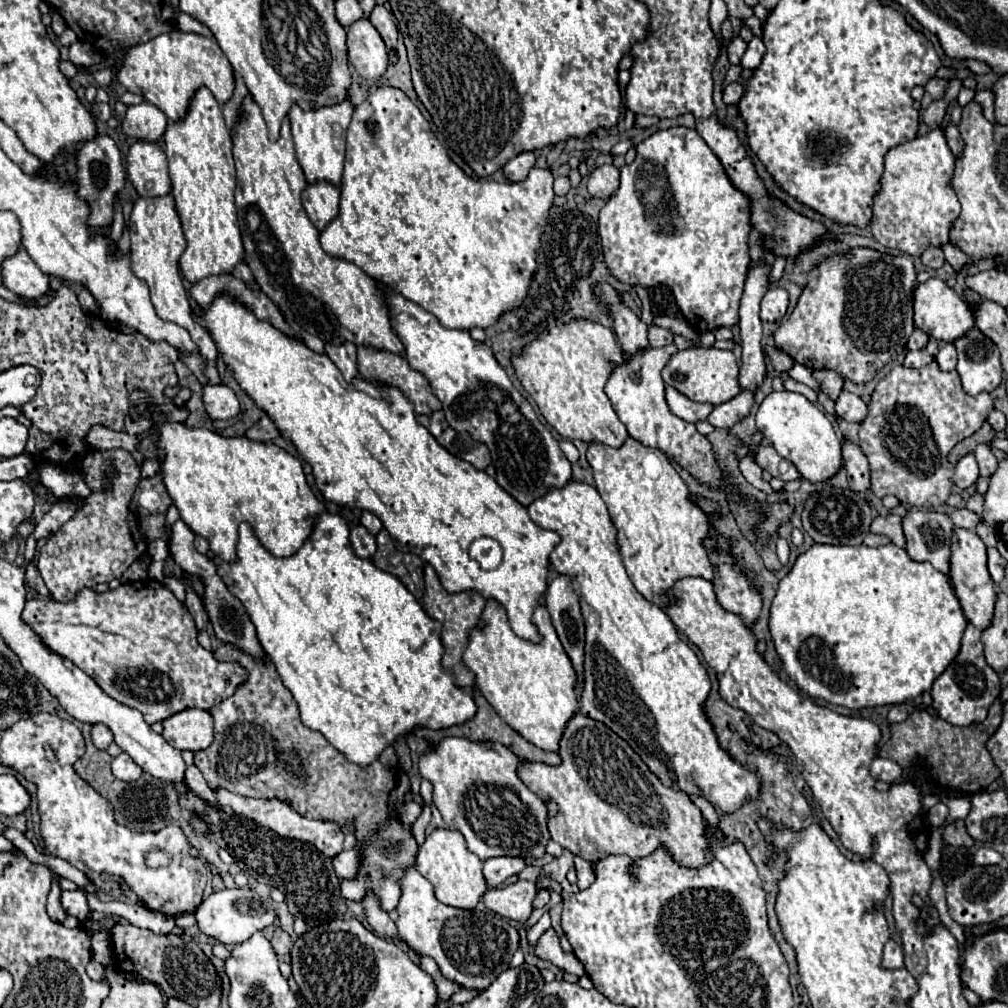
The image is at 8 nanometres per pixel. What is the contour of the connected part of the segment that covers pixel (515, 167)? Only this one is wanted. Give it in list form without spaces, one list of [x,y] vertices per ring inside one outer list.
[[[521,152],[519,156],[515,156],[513,160],[509,160],[503,166],[503,174],[507,176],[507,180],[511,182],[521,182],[527,178],[529,170],[535,166],[535,156],[533,152]]]

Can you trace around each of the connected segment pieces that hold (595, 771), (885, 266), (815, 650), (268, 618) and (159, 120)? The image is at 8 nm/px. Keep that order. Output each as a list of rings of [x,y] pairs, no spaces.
[[[575,714],[561,738],[559,756],[563,760],[561,766],[531,764],[521,760],[519,776],[543,800],[551,798],[557,802],[559,814],[555,818],[549,818],[549,832],[551,838],[565,850],[569,850],[573,856],[581,856],[589,862],[595,862],[607,856],[627,854],[631,858],[631,874],[637,874],[639,858],[653,854],[657,848],[667,848],[675,862],[687,868],[699,868],[711,862],[713,854],[709,836],[705,832],[707,824],[701,816],[701,810],[691,802],[687,794],[663,786],[659,778],[645,766],[645,762],[631,750],[631,746],[605,724],[595,722],[583,714]]]
[[[869,248],[831,254],[807,272],[807,282],[791,318],[775,332],[775,346],[807,368],[829,368],[855,384],[867,382],[879,368],[901,354],[913,332],[915,286],[919,286],[919,282],[911,258],[881,254]]]
[[[813,544],[805,554],[797,558],[791,572],[779,582],[777,596],[773,598],[773,604],[771,604],[771,620],[769,620],[769,630],[775,642],[777,654],[781,656],[787,674],[797,682],[797,686],[803,688],[813,698],[823,698],[831,704],[845,706],[851,710],[859,710],[867,706],[875,708],[885,704],[903,704],[923,694],[923,690],[927,690],[943,674],[943,670],[955,660],[955,654],[959,654],[959,642],[961,642],[965,626],[967,626],[967,618],[959,606],[959,600],[955,596],[955,590],[949,578],[943,572],[935,570],[929,562],[915,562],[903,548],[895,544],[887,544],[879,548],[869,548],[863,544],[861,546]]]
[[[325,512],[319,516],[319,520],[315,522],[313,534],[309,536],[309,540],[299,548],[299,552],[291,558],[275,558],[271,556],[255,538],[253,530],[249,524],[241,524],[239,526],[239,542],[237,542],[237,556],[239,562],[235,564],[225,564],[221,562],[213,552],[207,552],[207,556],[217,564],[217,572],[219,576],[223,576],[223,582],[227,584],[227,588],[243,602],[243,606],[247,608],[251,622],[257,628],[257,636],[259,642],[263,646],[263,650],[267,652],[267,656],[273,660],[277,674],[281,676],[283,684],[289,688],[289,692],[293,694],[299,712],[301,712],[301,722],[311,728],[321,732],[349,762],[367,768],[373,762],[379,760],[381,752],[387,746],[395,746],[395,738],[401,736],[409,736],[411,730],[415,730],[415,726],[427,726],[431,730],[441,730],[441,728],[451,728],[453,724],[459,722],[467,722],[467,718],[475,718],[475,700],[469,692],[463,692],[461,688],[457,688],[453,684],[453,678],[449,672],[445,672],[441,668],[441,656],[443,656],[443,644],[441,644],[441,626],[439,622],[431,620],[425,610],[421,608],[421,604],[415,600],[415,596],[393,576],[387,572],[381,572],[379,568],[375,568],[375,564],[371,560],[361,560],[353,554],[351,544],[349,544],[349,528],[345,524],[345,520],[338,515]]]
[[[141,102],[127,108],[121,128],[129,138],[151,138],[151,142],[159,142],[163,138],[163,130],[167,130],[167,116],[155,104]]]

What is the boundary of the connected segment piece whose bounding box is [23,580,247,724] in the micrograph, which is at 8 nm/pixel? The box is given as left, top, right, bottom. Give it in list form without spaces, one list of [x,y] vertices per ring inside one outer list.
[[[157,580],[121,584],[117,590],[103,594],[81,590],[77,598],[67,604],[35,598],[25,604],[23,620],[53,652],[69,658],[75,666],[87,672],[113,700],[139,710],[147,724],[163,722],[165,718],[187,708],[209,710],[235,694],[239,684],[247,682],[247,670],[243,670],[243,666],[237,662],[217,662],[213,654],[197,642],[195,620],[191,618],[187,606]]]

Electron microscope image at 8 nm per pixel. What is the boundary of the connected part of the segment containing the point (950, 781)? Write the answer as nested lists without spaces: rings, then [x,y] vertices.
[[[997,700],[985,722],[971,724],[971,726],[953,726],[945,722],[939,716],[931,716],[927,710],[915,710],[905,722],[891,724],[891,738],[881,748],[881,758],[891,758],[899,766],[909,766],[917,758],[925,758],[931,766],[931,774],[937,778],[937,782],[951,790],[961,790],[965,794],[979,794],[983,792],[991,782],[995,782],[1001,772],[995,766],[991,754],[987,752],[987,740],[995,734],[995,730],[1001,726],[1001,702]]]

